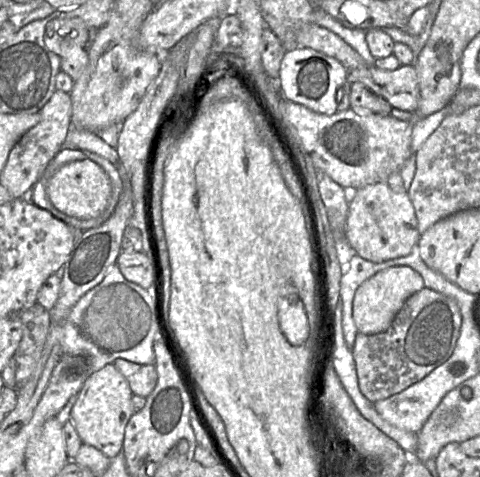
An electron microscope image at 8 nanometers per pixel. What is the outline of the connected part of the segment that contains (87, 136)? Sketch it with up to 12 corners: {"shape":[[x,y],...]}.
{"shape":[[71,127],[62,148],[77,148],[107,159],[121,170],[116,149],[96,132]]}

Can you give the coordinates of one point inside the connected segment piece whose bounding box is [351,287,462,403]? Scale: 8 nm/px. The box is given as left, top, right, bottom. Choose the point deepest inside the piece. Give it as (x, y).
(423, 334)

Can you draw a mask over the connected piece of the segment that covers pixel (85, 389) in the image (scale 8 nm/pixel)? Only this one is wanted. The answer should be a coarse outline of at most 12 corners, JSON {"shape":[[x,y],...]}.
{"shape":[[115,367],[92,372],[70,417],[82,443],[112,459],[134,414]]}

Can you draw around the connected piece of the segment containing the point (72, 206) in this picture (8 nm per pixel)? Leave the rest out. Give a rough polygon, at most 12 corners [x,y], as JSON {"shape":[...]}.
{"shape":[[90,159],[62,166],[46,193],[59,211],[91,219],[112,193]]}

